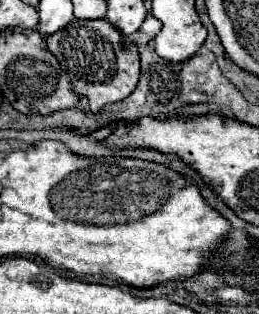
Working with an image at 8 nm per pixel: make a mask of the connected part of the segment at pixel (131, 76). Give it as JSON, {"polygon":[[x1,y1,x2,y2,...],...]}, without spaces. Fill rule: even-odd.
{"polygon":[[73,19,67,27,49,35,47,45,69,75,73,91,89,99,89,109,93,113,101,111,107,103,129,97,137,87,139,51,127,49,123,35,107,19]]}

